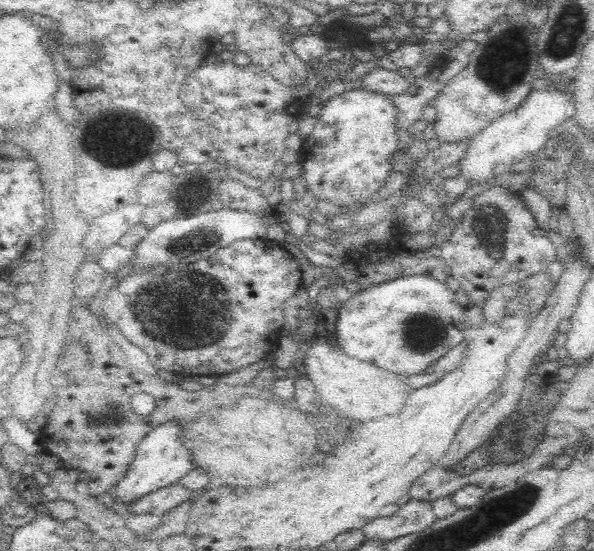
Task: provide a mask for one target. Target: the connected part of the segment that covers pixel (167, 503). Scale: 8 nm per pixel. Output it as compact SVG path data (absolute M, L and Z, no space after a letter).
M178 482L171 483L137 499L130 514L149 513L161 516L180 503L189 501L192 493L193 491Z

